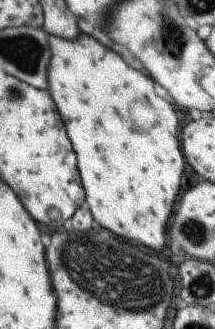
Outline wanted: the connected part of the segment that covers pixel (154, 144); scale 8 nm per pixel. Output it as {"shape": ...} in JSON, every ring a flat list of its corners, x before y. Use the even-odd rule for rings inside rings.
{"shape":[[48,35,49,60,46,66,48,93,60,113,68,139,76,153,78,177,82,181,86,203,100,227,112,235,134,241,146,249,160,251,166,243,164,221,172,209,172,199,178,193,178,181,184,171,184,157,178,147,178,120,170,103,158,101,154,83,140,71,126,65,118,53,104,47,88,35,66,41]]}

